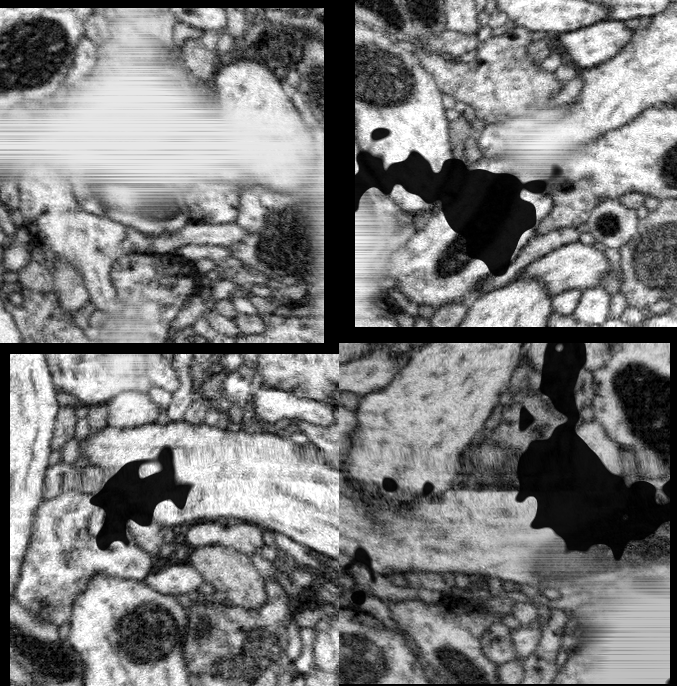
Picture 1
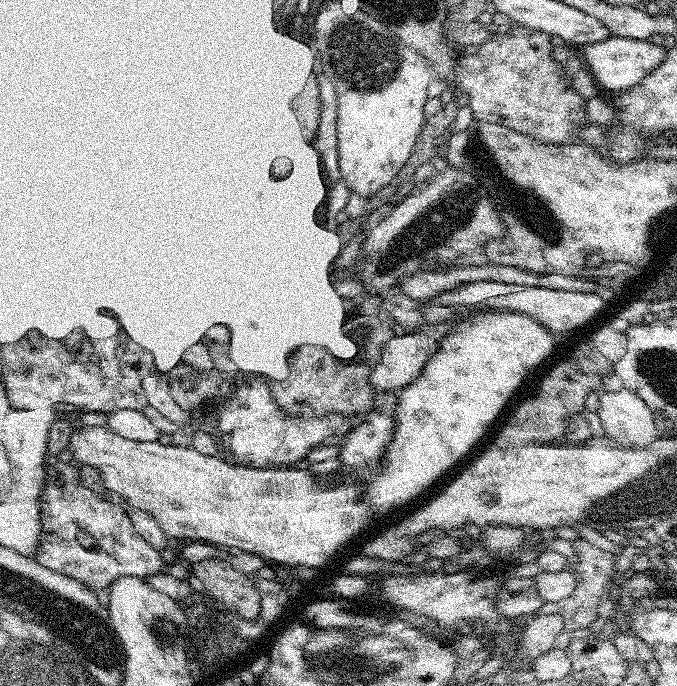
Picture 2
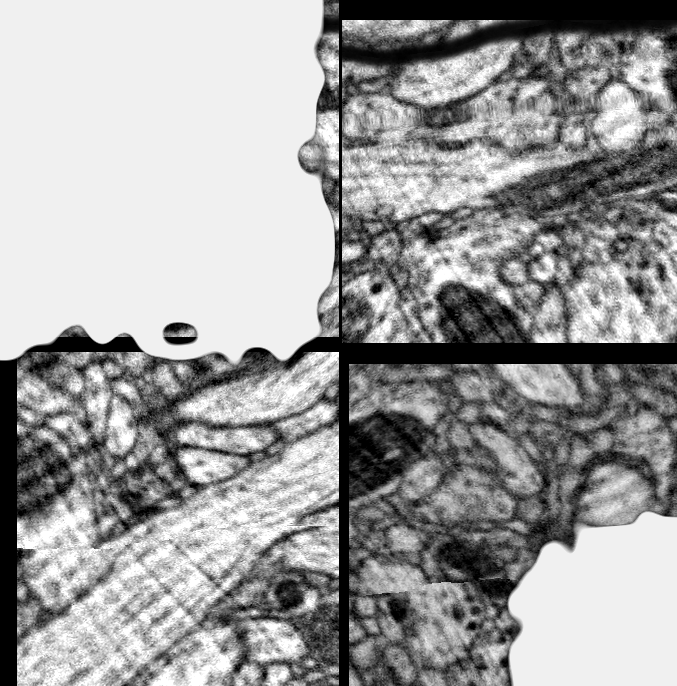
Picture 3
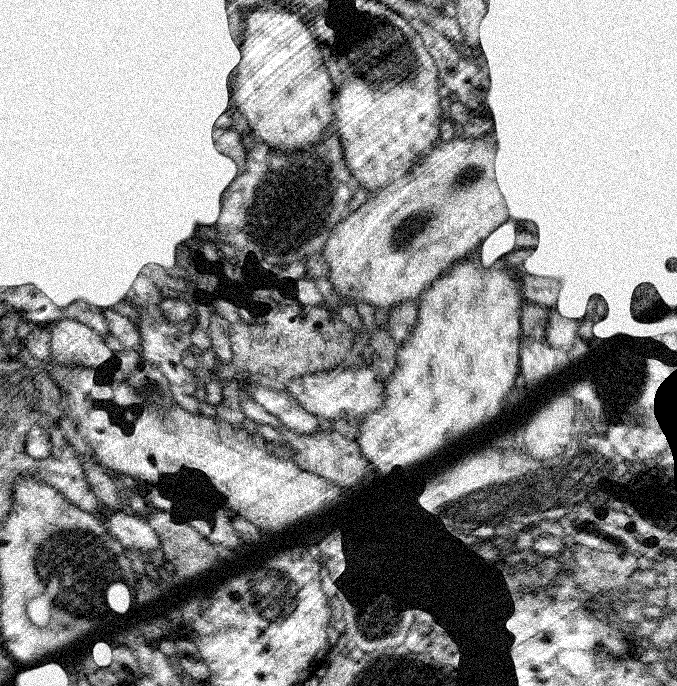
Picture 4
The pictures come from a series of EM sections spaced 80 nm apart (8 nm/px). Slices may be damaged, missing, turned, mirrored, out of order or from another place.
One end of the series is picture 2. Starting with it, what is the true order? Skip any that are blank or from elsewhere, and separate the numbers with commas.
2, 1, 4, 3

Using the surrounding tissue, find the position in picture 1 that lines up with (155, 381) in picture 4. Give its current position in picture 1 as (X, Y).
(196, 419)

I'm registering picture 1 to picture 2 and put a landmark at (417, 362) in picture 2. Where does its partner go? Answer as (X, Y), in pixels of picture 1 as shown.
(389, 371)

